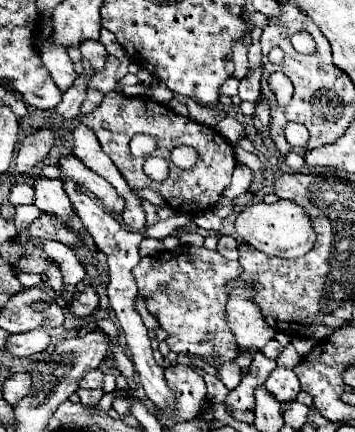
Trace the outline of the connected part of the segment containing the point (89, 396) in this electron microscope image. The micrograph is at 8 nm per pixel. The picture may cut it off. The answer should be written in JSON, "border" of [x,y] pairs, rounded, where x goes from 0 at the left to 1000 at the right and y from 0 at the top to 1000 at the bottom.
{"border":[[[223,898],[217,912],[228,921],[228,935],[239,935],[239,940],[273,940],[279,926],[285,926],[285,917],[293,914],[293,905],[290,900]]]}

